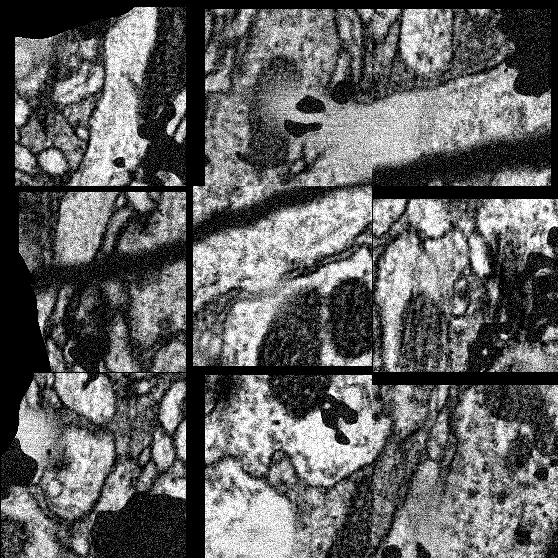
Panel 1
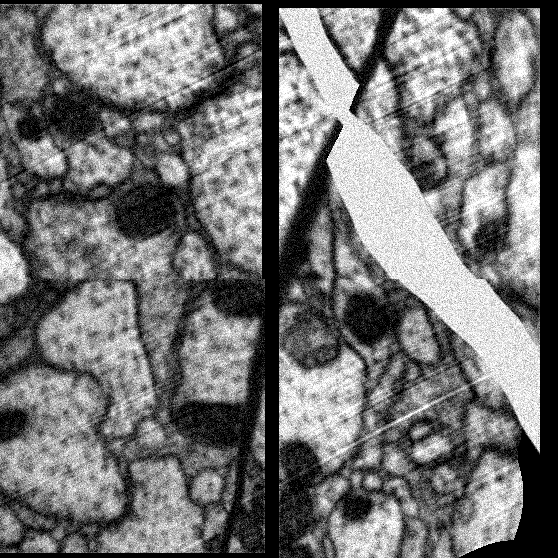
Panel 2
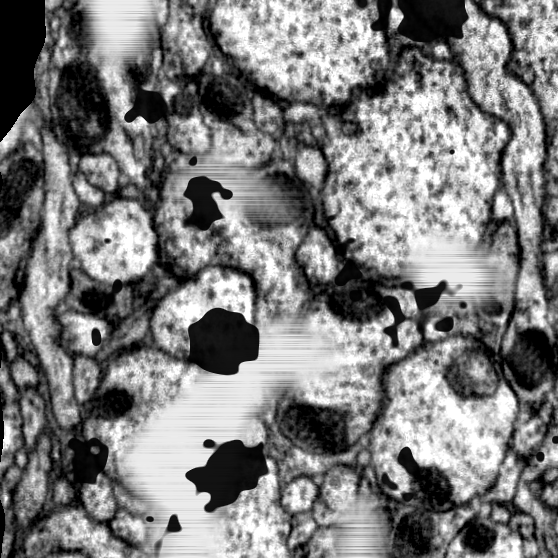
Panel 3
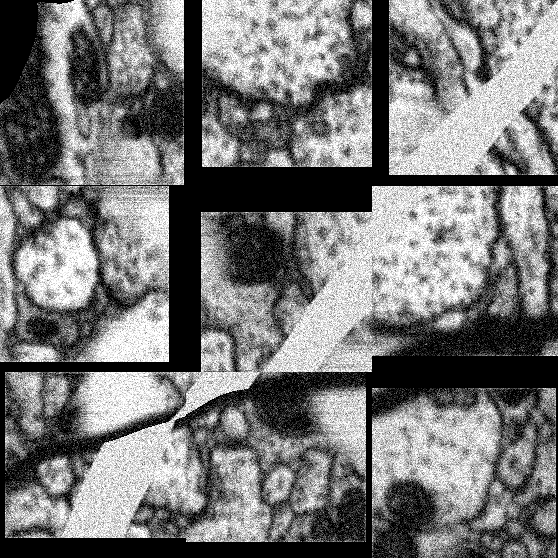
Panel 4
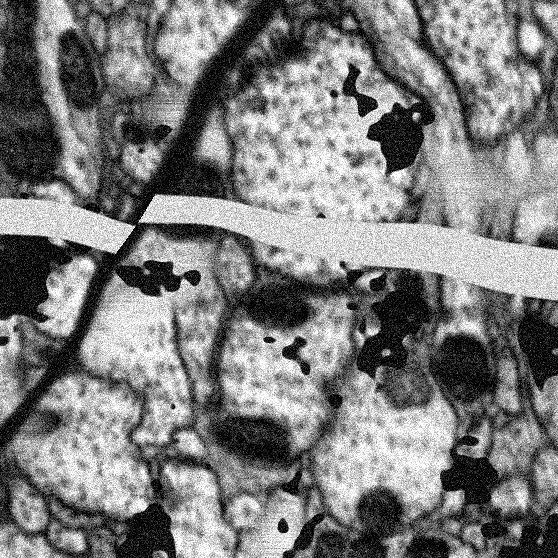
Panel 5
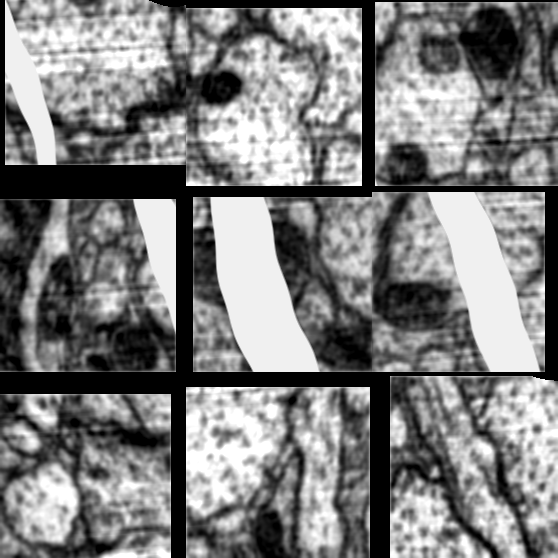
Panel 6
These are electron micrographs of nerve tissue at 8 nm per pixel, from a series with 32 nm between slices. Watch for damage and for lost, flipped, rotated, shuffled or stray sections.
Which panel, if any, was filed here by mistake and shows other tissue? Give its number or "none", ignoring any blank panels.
1

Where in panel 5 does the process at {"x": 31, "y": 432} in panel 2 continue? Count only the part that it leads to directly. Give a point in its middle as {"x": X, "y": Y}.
{"x": 73, "y": 442}

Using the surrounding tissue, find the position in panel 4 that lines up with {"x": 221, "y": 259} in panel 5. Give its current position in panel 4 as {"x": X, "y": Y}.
{"x": 285, "y": 307}

